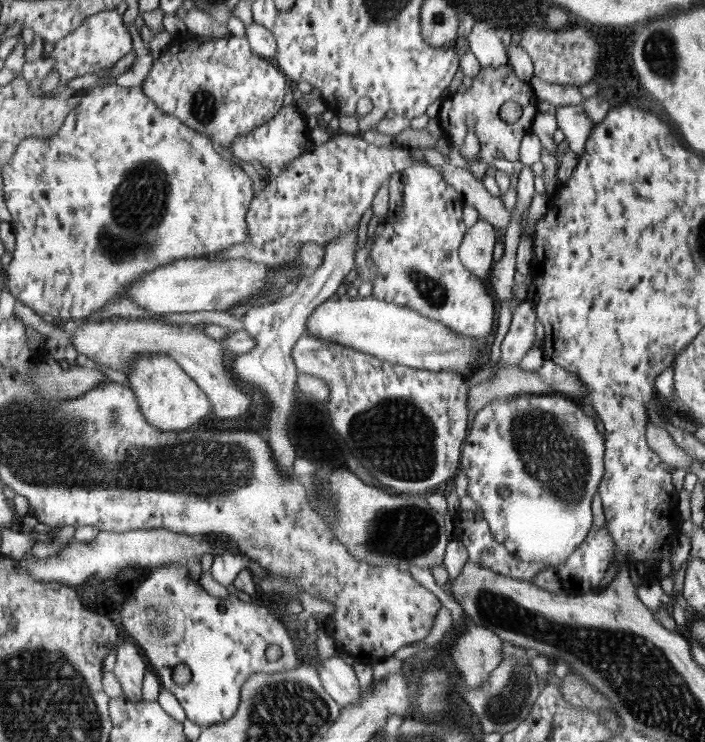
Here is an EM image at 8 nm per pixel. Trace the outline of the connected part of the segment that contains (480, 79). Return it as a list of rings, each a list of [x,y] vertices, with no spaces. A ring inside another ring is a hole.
[[[505,64],[494,68],[493,66],[484,66],[475,76],[473,85],[466,92],[456,91],[454,95],[449,95],[441,104],[436,118],[438,118],[444,136],[454,142],[454,146],[464,144],[464,136],[468,132],[466,118],[475,116],[477,119],[475,135],[480,143],[479,162],[470,165],[470,171],[483,179],[486,168],[491,166],[493,160],[502,159],[504,161],[516,162],[519,160],[519,148],[521,140],[532,131],[532,123],[536,114],[540,111],[537,108],[538,98],[533,87],[525,79],[520,79],[513,71],[513,67]],[[506,102],[517,102],[523,108],[522,116],[515,124],[504,122],[499,116],[500,106]]]

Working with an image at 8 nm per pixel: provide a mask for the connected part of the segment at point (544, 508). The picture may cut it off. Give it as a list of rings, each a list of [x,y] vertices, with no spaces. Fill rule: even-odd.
[[[546,392],[536,395],[520,395],[507,400],[495,399],[484,405],[477,412],[472,425],[473,429],[462,449],[460,461],[460,470],[468,478],[466,496],[469,496],[483,512],[482,516],[489,523],[494,539],[503,544],[515,559],[526,562],[546,563],[547,566],[554,570],[572,556],[574,550],[586,539],[592,528],[592,523],[594,523],[591,505],[594,496],[599,492],[600,482],[605,472],[603,462],[605,435],[602,433],[599,422],[594,420],[592,416],[588,416],[574,399],[566,397],[563,393]]]

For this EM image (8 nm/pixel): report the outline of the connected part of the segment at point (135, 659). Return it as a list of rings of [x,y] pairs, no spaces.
[[[130,642],[115,647],[112,671],[120,681],[123,696],[128,701],[142,701],[143,678],[146,674],[146,660],[142,650]]]

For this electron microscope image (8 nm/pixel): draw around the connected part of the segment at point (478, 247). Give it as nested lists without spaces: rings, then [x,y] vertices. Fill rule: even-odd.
[[[482,219],[466,231],[466,236],[460,246],[461,263],[478,278],[487,280],[492,274],[495,264],[493,250],[497,239],[498,233],[493,223]]]

